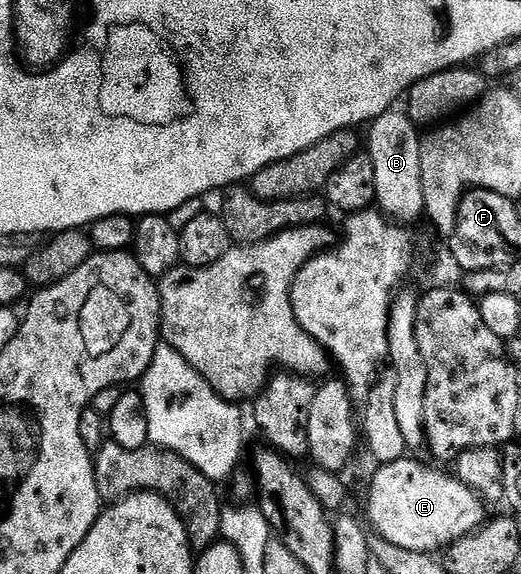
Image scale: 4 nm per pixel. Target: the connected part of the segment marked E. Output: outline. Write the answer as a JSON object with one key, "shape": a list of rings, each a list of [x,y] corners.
{"shape":[[[408,456],[376,469],[367,490],[366,521],[374,533],[397,549],[409,548],[409,552],[434,555],[483,525],[485,503],[458,478],[446,478],[441,471],[414,462],[413,458]]]}

